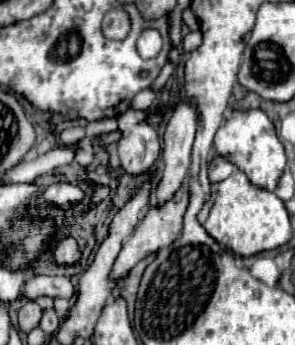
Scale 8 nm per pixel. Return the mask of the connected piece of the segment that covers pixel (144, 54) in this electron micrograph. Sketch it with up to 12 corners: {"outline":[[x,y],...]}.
{"outline":[[144,29],[138,37],[138,53],[152,59],[162,49],[156,29]]}

